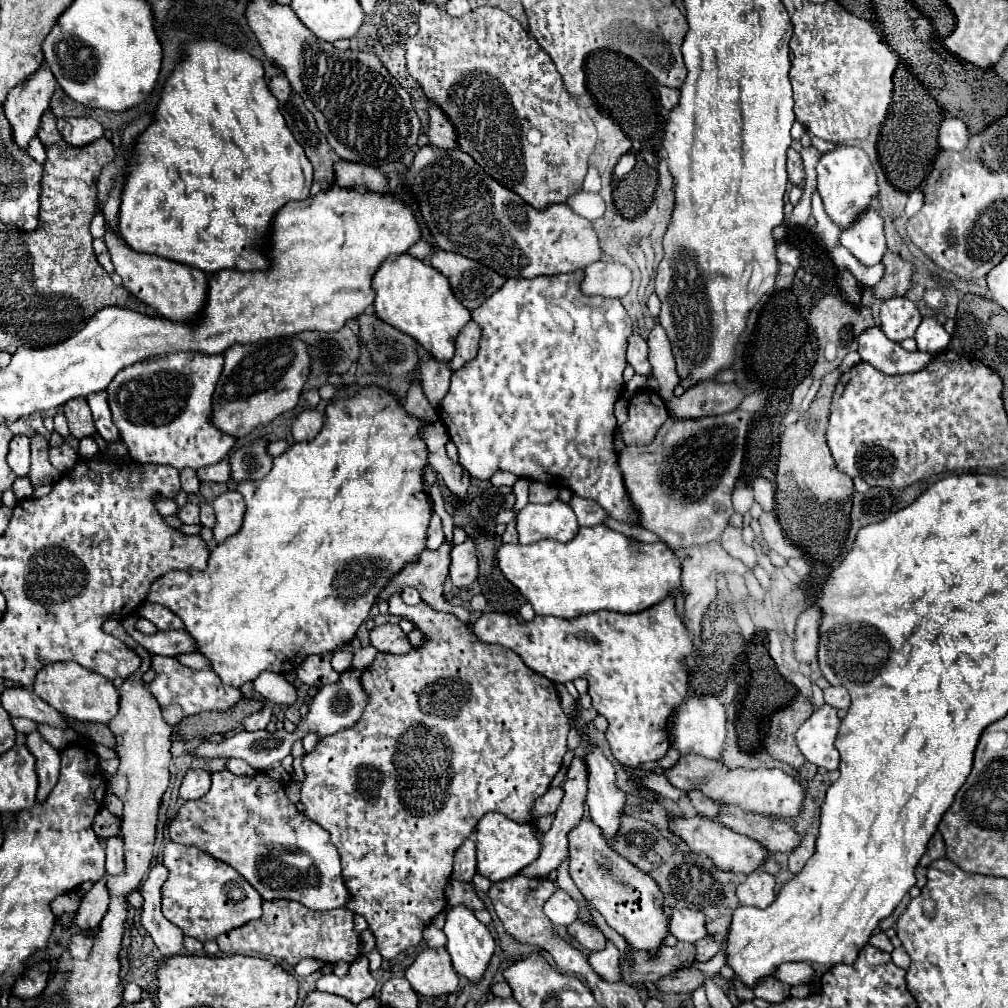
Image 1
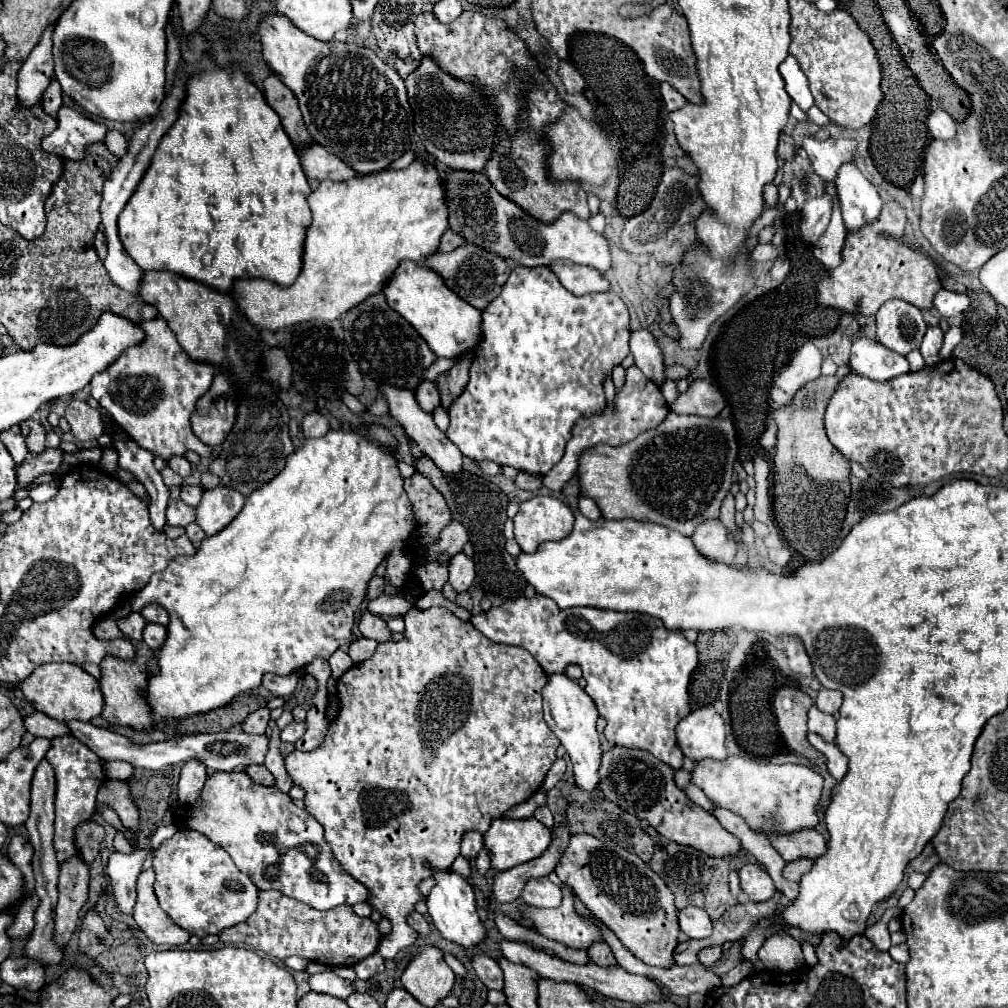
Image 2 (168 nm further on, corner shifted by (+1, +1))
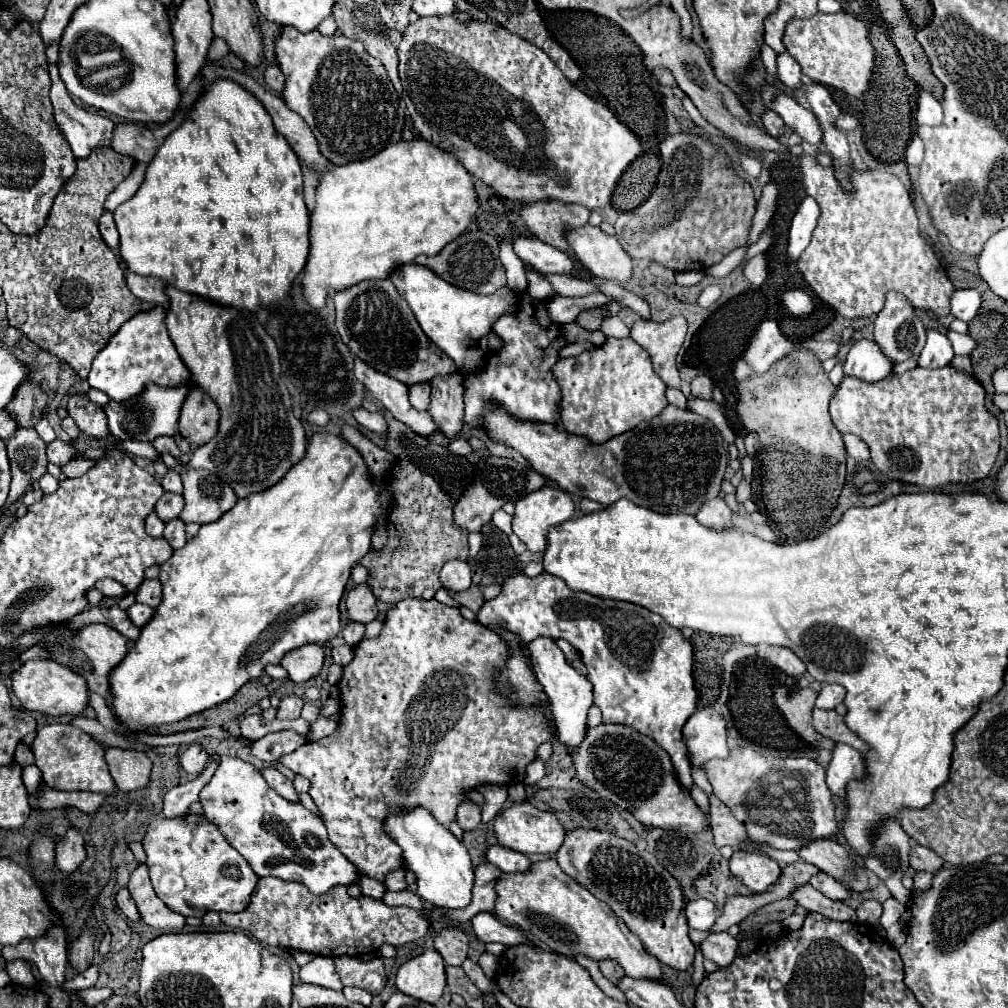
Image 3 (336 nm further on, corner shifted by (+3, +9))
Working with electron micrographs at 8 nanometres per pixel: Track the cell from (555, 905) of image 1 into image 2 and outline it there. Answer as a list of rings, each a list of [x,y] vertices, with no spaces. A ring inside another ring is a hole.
[[[531,879],[525,889],[523,889],[523,895],[527,905],[531,907],[541,907],[541,909],[555,909],[561,905],[563,901],[563,893],[561,893],[561,887],[551,883],[549,879]]]

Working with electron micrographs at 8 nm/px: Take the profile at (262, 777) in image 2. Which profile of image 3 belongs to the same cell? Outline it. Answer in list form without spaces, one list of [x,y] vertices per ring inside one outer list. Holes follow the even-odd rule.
[[[275,767],[265,769],[265,771],[263,771],[263,777],[265,777],[265,781],[267,781],[281,797],[285,797],[285,799],[289,799],[289,801],[293,801],[293,803],[299,801],[299,795],[297,795],[297,791],[295,791],[295,787],[293,787],[293,781],[287,779],[285,775],[281,775]]]

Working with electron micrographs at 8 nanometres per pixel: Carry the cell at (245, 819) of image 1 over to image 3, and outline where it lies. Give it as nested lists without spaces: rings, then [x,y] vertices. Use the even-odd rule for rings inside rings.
[[[211,753],[211,761],[217,761],[217,769],[199,793],[205,817],[219,827],[223,837],[251,863],[259,877],[275,875],[299,881],[315,895],[335,885],[357,881],[355,865],[329,841],[325,825],[315,813],[307,811],[301,803],[291,803],[277,795],[251,763],[219,753]]]

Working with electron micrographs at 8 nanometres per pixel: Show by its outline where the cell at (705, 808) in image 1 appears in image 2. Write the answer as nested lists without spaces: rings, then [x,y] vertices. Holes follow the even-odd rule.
[[[713,805],[713,815],[715,819],[729,831],[733,833],[741,843],[743,843],[743,849],[747,853],[751,853],[763,867],[765,871],[771,875],[775,887],[789,899],[793,901],[797,897],[797,891],[799,891],[799,885],[793,883],[793,881],[787,881],[783,877],[783,867],[785,867],[785,861],[783,857],[771,847],[769,839],[761,833],[755,833],[747,823],[745,819],[741,819],[739,815],[735,813],[729,813],[729,809],[723,809],[719,805]]]

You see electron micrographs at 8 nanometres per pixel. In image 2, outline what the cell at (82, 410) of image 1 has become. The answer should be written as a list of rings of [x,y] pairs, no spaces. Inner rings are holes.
[[[71,399],[65,409],[65,419],[69,421],[71,433],[77,441],[95,441],[103,433],[101,415],[81,399]]]

